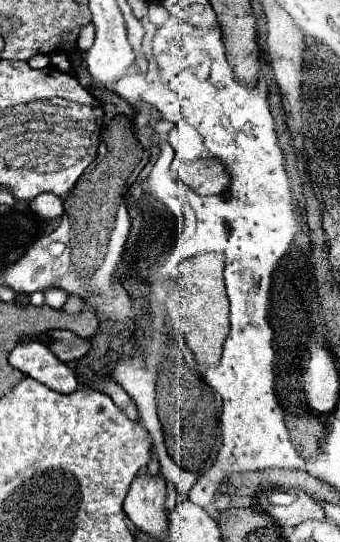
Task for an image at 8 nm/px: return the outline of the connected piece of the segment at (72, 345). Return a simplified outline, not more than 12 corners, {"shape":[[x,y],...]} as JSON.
{"shape":[[50,330],[48,348],[62,362],[76,362],[90,340],[68,330]]}

